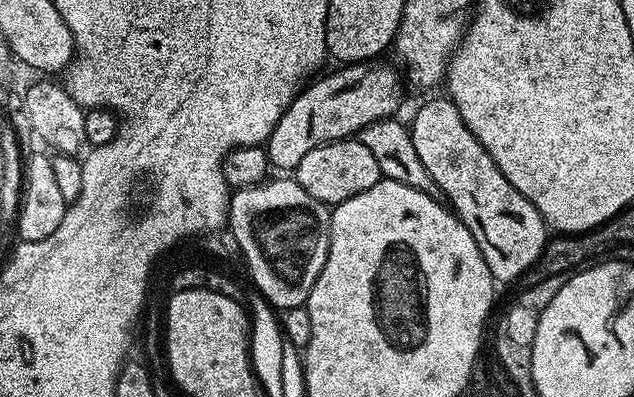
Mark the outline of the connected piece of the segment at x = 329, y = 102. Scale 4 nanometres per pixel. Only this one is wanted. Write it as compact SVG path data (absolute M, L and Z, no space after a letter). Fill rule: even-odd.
M368 62L343 65L338 71L326 76L321 75L292 100L291 106L280 116L278 125L271 132L266 145L269 163L276 169L295 171L302 158L320 145L328 144L331 141L349 139L357 135L362 129L372 122L391 119L402 100L402 86L404 82L401 73L393 66L373 66Z

